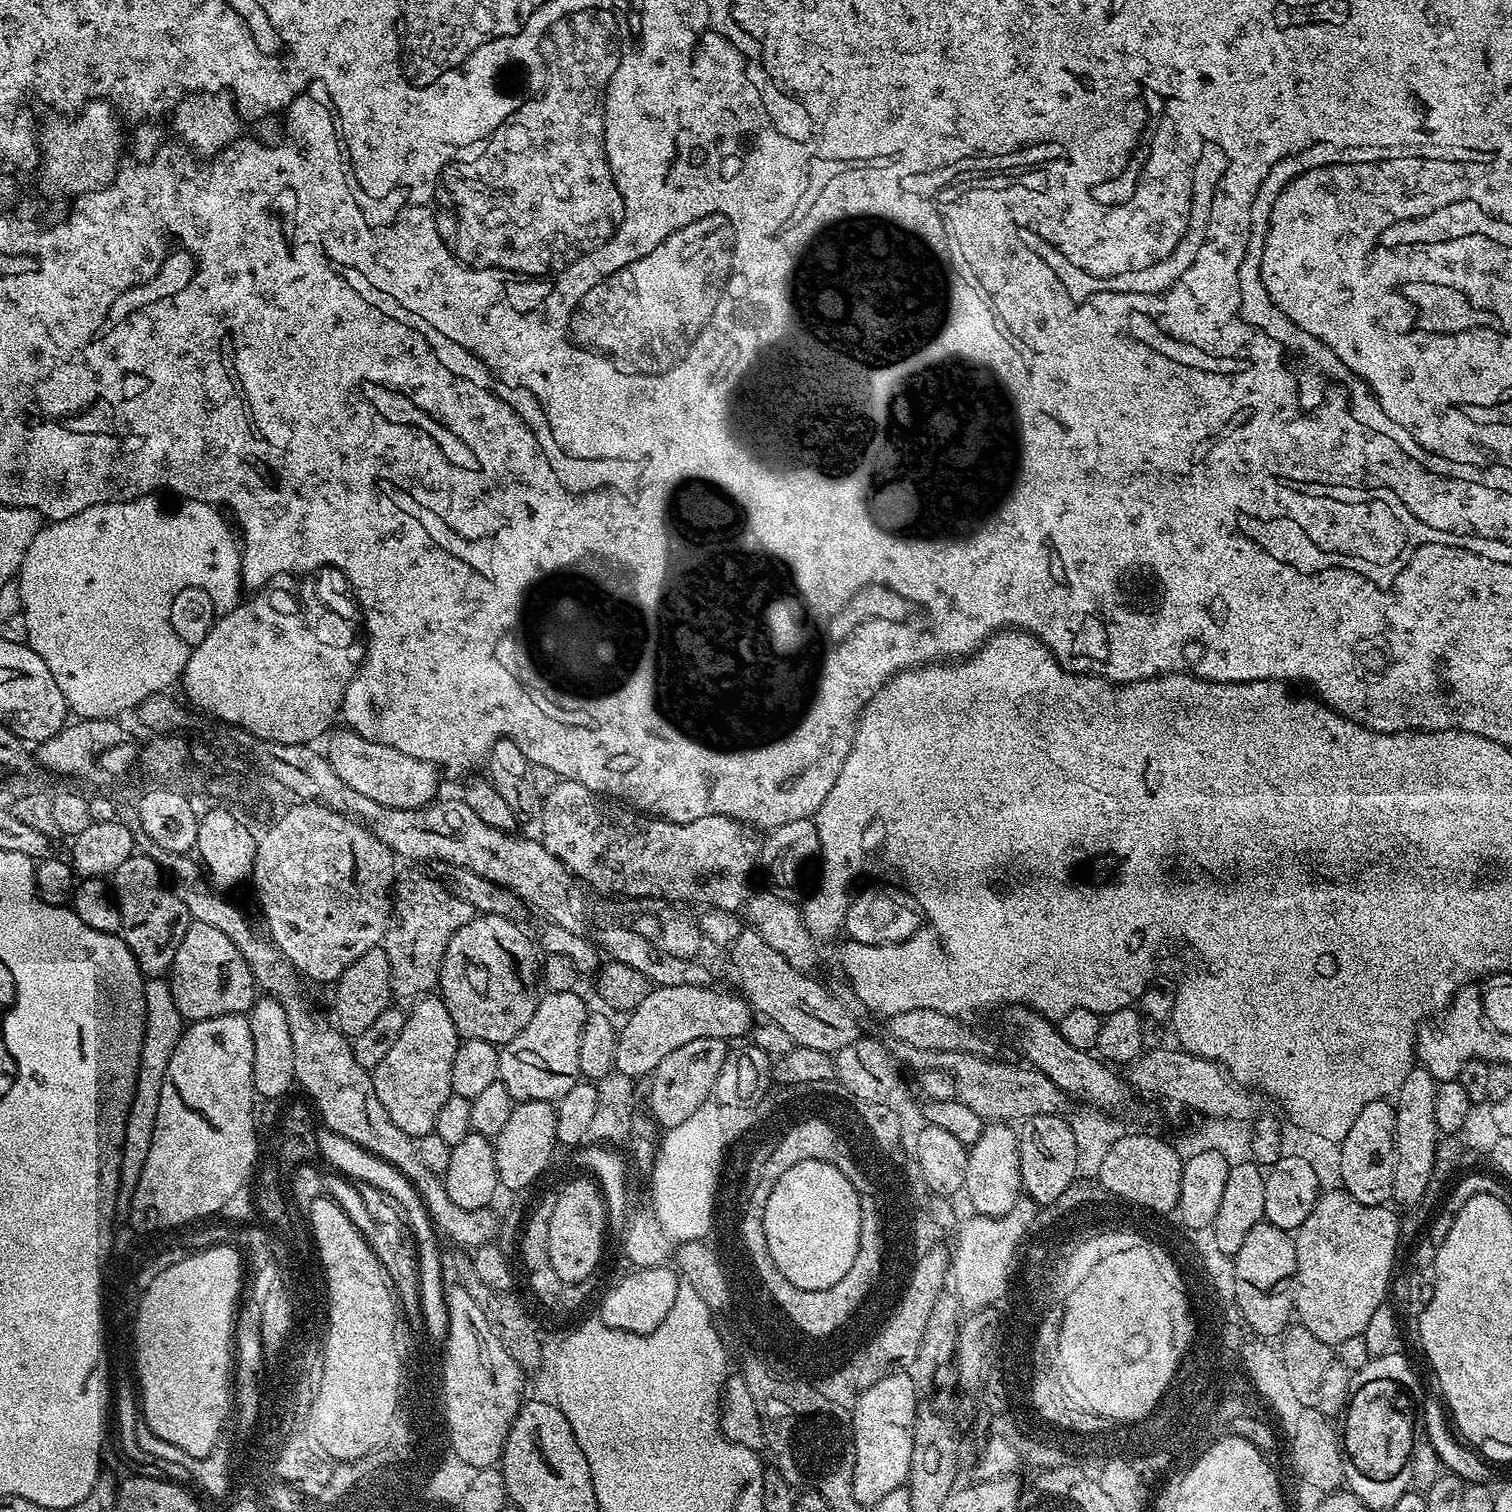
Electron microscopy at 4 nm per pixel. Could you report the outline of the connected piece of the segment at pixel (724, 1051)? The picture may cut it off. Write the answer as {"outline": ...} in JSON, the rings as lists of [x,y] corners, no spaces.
{"outline":[[[694,1038],[686,1046],[678,1046],[674,1054],[666,1054],[652,1071],[648,1088],[648,1108],[651,1119],[661,1129],[681,1126],[700,1106],[713,1095],[716,1079],[730,1054],[729,1041],[722,1038]]]}

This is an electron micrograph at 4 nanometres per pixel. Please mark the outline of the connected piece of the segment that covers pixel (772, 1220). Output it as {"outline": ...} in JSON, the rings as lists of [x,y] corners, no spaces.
{"outline":[[[800,1161],[779,1178],[771,1191],[769,1201],[766,1202],[764,1226],[766,1246],[769,1247],[776,1269],[795,1288],[807,1292],[826,1290],[834,1286],[834,1282],[839,1282],[850,1266],[854,1266],[854,1254],[858,1254],[859,1242],[859,1196],[843,1174],[843,1167],[836,1168],[824,1161]]]}

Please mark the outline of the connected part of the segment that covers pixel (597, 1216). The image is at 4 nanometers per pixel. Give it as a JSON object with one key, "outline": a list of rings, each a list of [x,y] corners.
{"outline":[[[591,1179],[572,1180],[557,1191],[557,1202],[550,1217],[550,1262],[561,1285],[571,1286],[587,1281],[605,1255],[608,1226],[607,1206],[603,1194]]]}

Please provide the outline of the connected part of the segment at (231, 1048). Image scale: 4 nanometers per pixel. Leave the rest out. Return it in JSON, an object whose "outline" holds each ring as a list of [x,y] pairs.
{"outline":[[[241,1014],[239,1016],[219,1016],[218,1018],[210,1018],[209,1020],[198,1020],[189,1023],[185,1027],[184,1033],[180,1036],[180,1041],[174,1046],[174,1052],[170,1054],[170,1064],[168,1071],[162,1082],[162,1090],[160,1091],[160,1097],[158,1098],[158,1110],[156,1111],[156,1117],[154,1118],[154,1130],[152,1131],[152,1137],[150,1138],[150,1150],[146,1154],[146,1162],[142,1166],[144,1172],[144,1179],[140,1182],[139,1192],[136,1194],[136,1224],[174,1224],[177,1221],[187,1220],[189,1216],[200,1215],[209,1203],[214,1201],[222,1201],[231,1196],[232,1192],[236,1191],[237,1186],[240,1185],[240,1181],[244,1179],[244,1174],[248,1172],[249,1164],[252,1163],[253,1143],[252,1143],[252,1126],[251,1117],[248,1115],[249,1110],[249,1097],[253,1094],[252,1090],[252,1071],[254,1070],[254,1038],[250,1034],[250,1022],[247,1015]]]}

